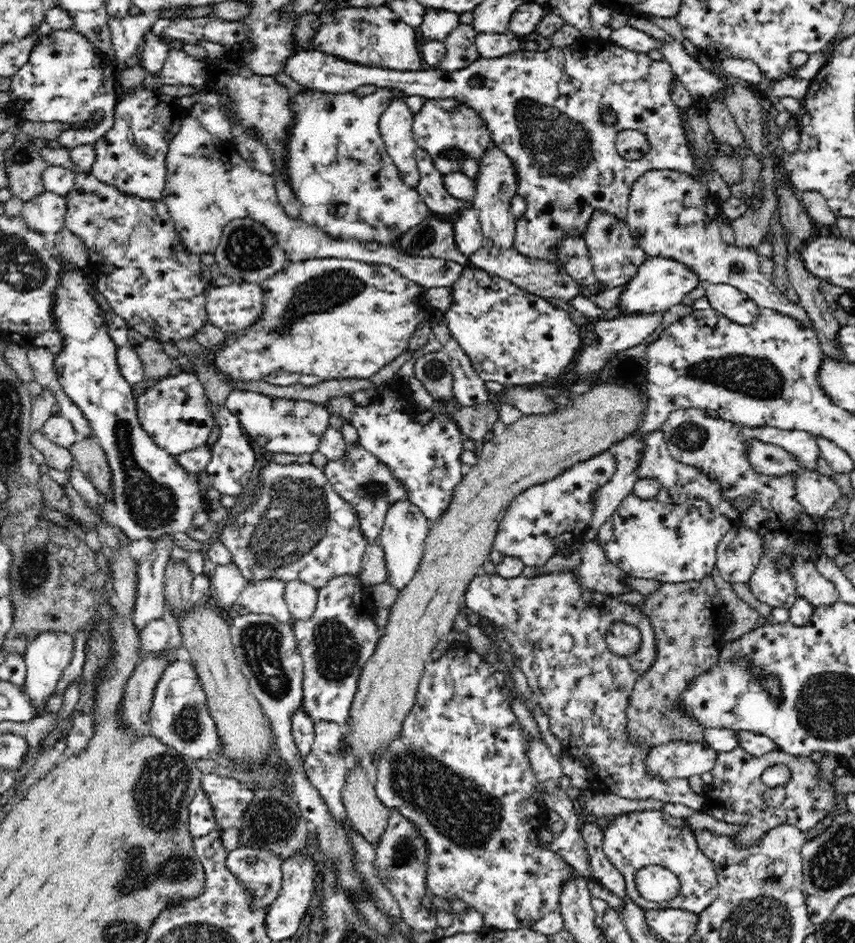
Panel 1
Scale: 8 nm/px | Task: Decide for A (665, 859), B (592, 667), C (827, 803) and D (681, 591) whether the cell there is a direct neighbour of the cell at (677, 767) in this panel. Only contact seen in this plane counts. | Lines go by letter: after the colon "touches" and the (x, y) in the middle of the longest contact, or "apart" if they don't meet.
A: apart
B: touches (657, 775)
C: touches (714, 762)
D: touches (677, 739)

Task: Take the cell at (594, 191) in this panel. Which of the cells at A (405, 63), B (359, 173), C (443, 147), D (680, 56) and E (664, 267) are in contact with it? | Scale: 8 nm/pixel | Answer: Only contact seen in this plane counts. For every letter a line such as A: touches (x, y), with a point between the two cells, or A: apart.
A: touches (363, 63)
B: touches (328, 92)
C: touches (468, 108)
D: touches (671, 67)
E: apart

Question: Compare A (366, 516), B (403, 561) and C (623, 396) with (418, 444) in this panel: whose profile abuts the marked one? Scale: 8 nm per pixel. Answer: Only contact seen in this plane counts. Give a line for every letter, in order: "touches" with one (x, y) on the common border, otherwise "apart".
A: touches (385, 466)
B: touches (418, 509)
C: touches (442, 513)

